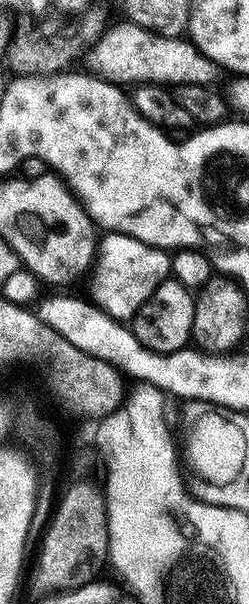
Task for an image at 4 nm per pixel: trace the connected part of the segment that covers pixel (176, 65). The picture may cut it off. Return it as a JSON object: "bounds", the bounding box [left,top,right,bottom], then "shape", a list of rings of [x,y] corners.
{"bounds":[86,20,222,87],"shape":[[[121,20],[121,25],[111,24],[103,36],[98,39],[94,48],[88,50],[86,61],[89,61],[91,72],[108,81],[112,85],[130,87],[135,83],[149,85],[163,85],[175,87],[177,85],[206,85],[217,84],[216,80],[222,76],[219,65],[213,63],[197,45],[183,36],[167,37],[158,35],[141,25],[134,25],[131,21]]]}

